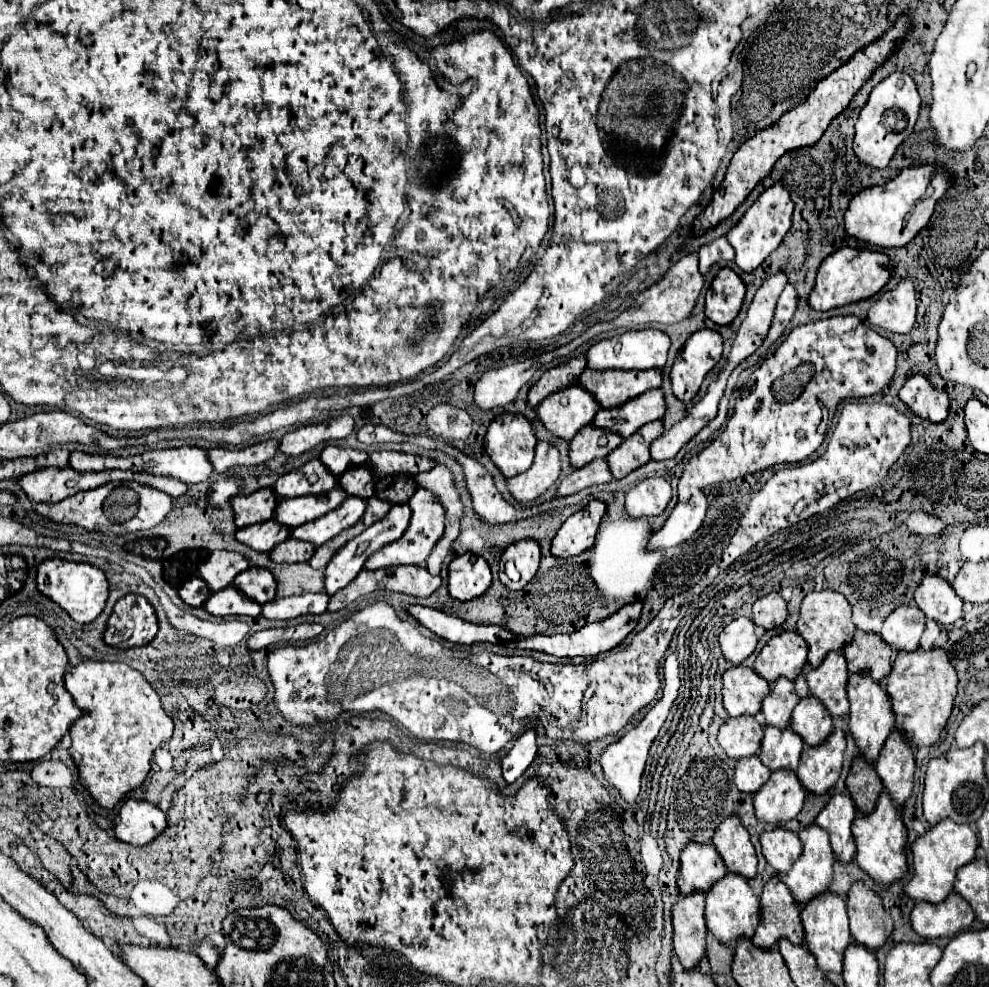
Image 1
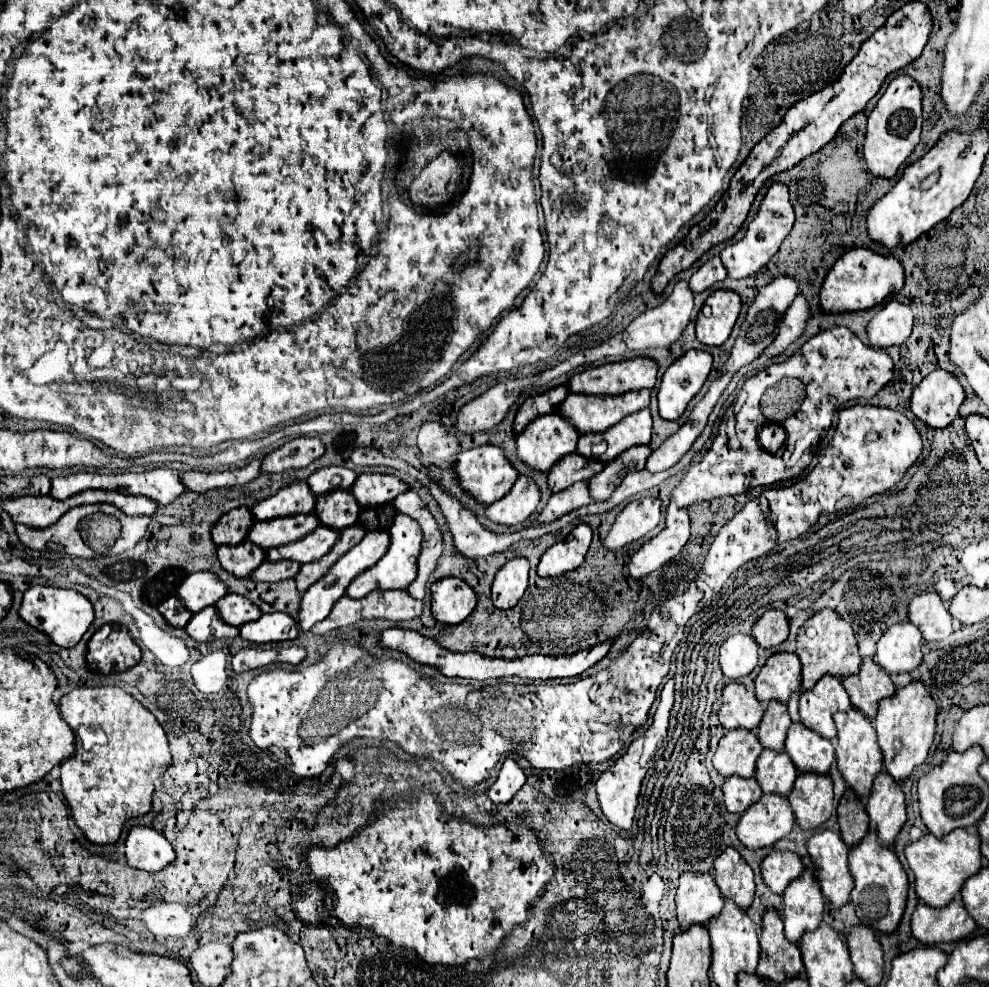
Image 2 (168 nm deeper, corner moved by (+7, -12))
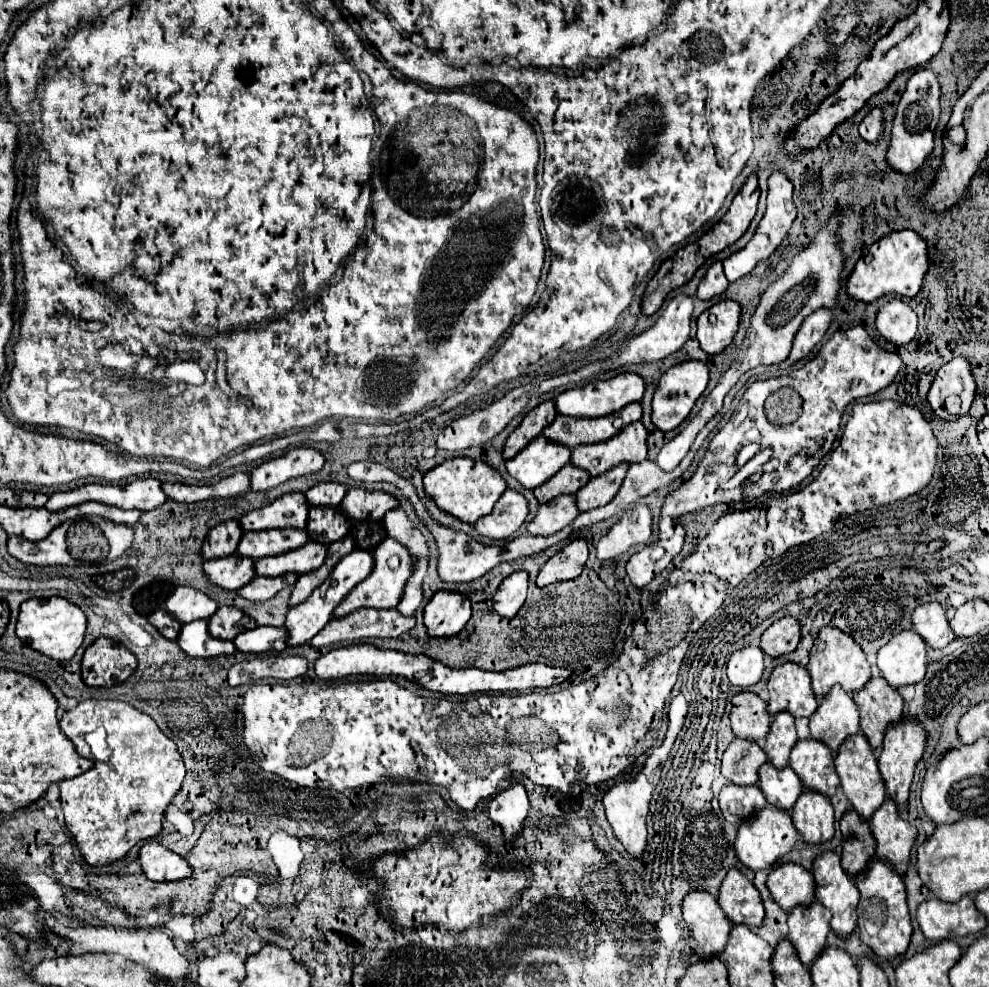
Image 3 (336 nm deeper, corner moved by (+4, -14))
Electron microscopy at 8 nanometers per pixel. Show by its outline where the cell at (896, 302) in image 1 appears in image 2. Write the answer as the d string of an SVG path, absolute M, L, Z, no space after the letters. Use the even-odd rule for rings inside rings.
M898 300L886 302L886 306L868 322L868 338L876 348L888 348L904 344L912 332L912 310L892 310L892 306L902 304Z

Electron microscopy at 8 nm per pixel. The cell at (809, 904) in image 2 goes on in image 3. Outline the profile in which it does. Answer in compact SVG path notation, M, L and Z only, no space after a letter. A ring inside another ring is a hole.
M819 902L811 904L807 912L803 912L803 908L789 912L789 940L797 948L799 960L805 966L811 966L827 946L827 934L831 932L829 922L831 912L819 906Z

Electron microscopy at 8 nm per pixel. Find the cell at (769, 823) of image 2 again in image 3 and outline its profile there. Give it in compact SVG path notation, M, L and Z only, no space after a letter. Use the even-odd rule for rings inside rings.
M767 804L763 810L755 812L755 816L749 816L747 820L743 820L743 824L739 824L735 838L735 854L741 860L741 864L757 872L773 866L783 854L787 854L795 846L797 840L799 840L799 832L795 830L789 812L771 808L771 804Z

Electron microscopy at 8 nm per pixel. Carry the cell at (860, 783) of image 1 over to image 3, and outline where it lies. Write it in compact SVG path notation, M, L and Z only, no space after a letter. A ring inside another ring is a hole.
M855 810L847 812L841 818L843 848L841 848L841 866L849 876L861 874L871 858L875 856L875 840L869 830L869 824L859 818Z

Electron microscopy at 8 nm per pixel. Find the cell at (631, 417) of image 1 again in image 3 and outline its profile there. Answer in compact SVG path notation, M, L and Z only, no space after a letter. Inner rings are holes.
M641 422L629 424L607 444L597 444L595 448L575 448L571 452L571 464L587 470L591 476L599 476L613 466L627 462L643 462L647 458L647 430Z

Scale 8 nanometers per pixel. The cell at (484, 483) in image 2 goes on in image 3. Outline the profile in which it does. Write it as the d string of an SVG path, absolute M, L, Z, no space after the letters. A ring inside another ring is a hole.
M451 458L443 464L427 470L423 474L425 494L447 514L455 516L461 522L475 524L481 516L491 512L495 500L505 492L505 480L493 468L487 468L481 460L471 458Z

